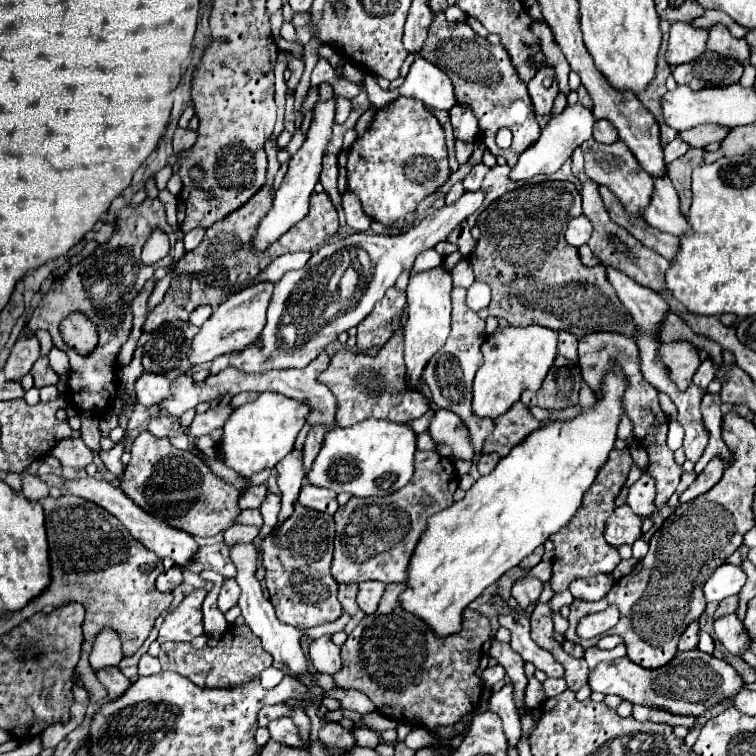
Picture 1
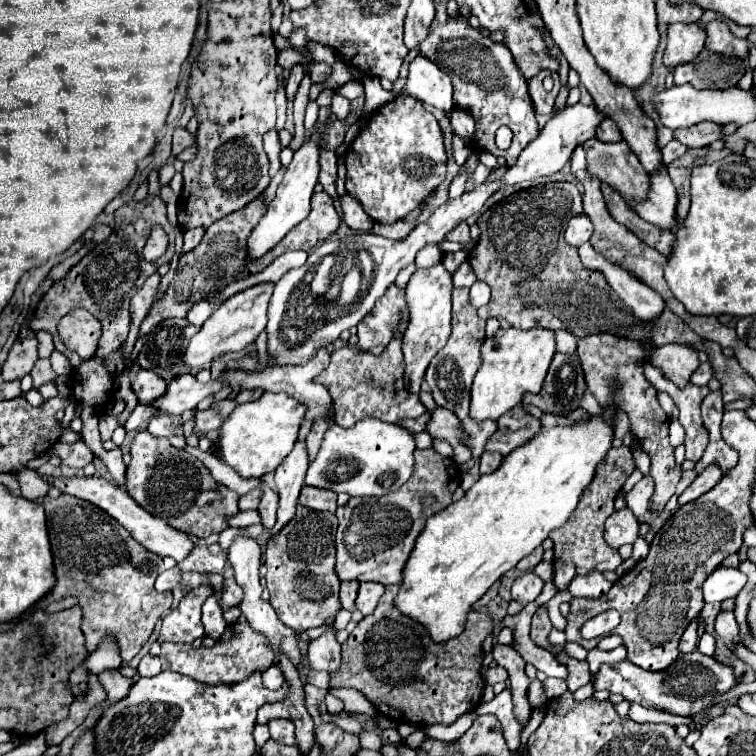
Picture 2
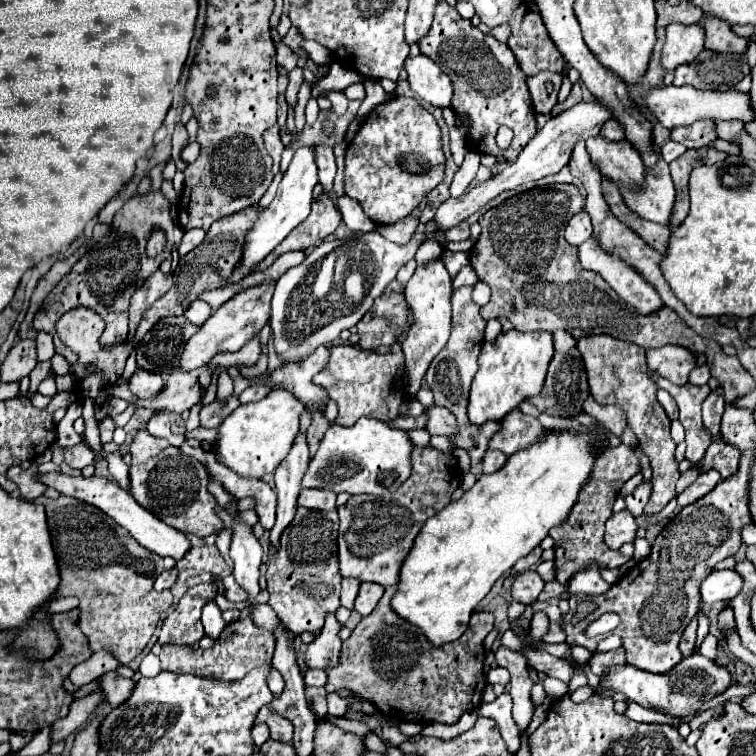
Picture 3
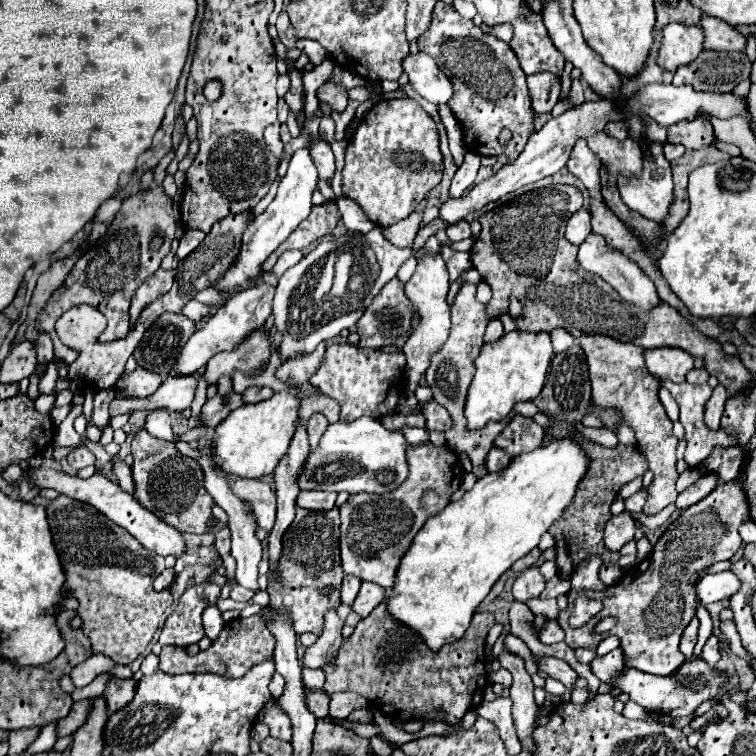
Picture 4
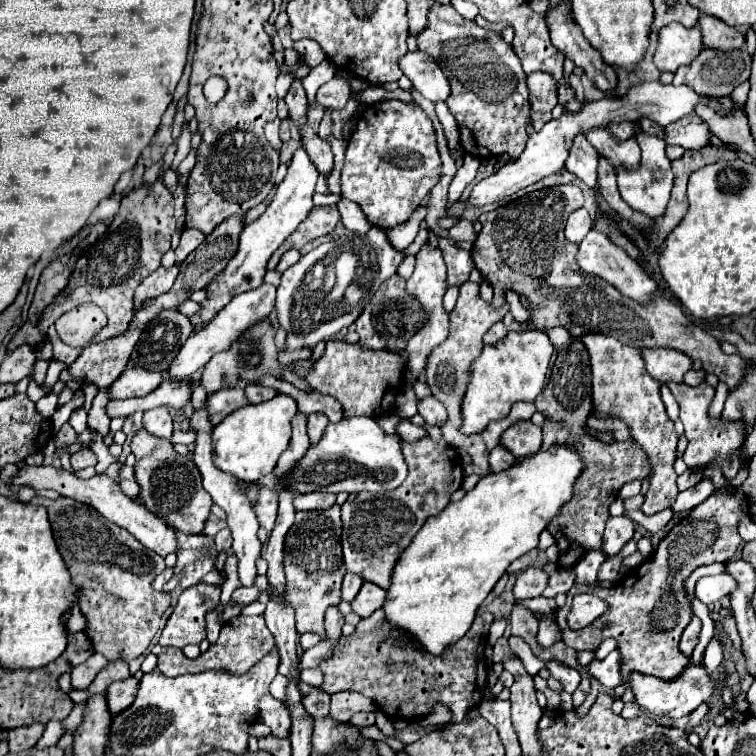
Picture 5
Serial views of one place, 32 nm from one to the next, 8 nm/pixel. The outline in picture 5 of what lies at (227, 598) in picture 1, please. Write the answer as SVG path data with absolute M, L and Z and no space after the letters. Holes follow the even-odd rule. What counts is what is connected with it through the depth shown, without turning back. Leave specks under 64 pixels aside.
M240 586L240 588L236 588L234 592L232 592L232 600L234 602L240 602L240 604L250 604L250 602L254 602L256 600L256 596L260 594L260 590L254 586L254 588L244 588L244 586Z

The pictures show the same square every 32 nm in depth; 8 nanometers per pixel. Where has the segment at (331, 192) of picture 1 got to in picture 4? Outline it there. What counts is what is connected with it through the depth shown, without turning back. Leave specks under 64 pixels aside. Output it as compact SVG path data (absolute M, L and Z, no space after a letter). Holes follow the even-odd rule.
M312 142L310 144L310 154L316 162L316 168L318 168L318 176L320 180L324 180L326 184L330 184L332 176L334 176L334 154L332 154L332 148L328 142Z

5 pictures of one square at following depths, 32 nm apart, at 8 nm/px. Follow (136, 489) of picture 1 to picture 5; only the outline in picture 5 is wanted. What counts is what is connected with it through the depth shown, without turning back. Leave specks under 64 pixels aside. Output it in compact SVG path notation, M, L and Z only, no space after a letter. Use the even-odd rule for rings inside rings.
M144 428L136 432L130 446L132 446L132 454L136 456L134 476L140 486L138 498L142 500L142 504L148 510L152 510L152 514L156 514L158 518L170 522L174 530L186 532L186 534L202 534L214 502L208 496L208 492L204 492L202 488L200 472L194 460L188 456L176 454L174 446L168 440L156 438Z

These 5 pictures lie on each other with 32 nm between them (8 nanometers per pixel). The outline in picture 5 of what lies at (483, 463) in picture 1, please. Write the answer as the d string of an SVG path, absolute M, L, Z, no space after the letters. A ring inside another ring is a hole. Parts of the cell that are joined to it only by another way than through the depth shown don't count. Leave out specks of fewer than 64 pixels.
M496 446L496 448L490 452L488 462L490 462L492 472L502 472L502 470L510 468L510 466L516 462L516 458L514 458L514 456L512 456L512 454L510 454L506 448Z

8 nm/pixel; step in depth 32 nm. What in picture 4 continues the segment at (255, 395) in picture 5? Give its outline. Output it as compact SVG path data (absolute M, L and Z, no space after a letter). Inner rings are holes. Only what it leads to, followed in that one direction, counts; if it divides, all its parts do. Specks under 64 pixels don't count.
M252 386L252 388L246 388L246 390L244 390L242 400L244 400L244 402L260 402L260 400L266 400L268 396L272 396L272 388Z

